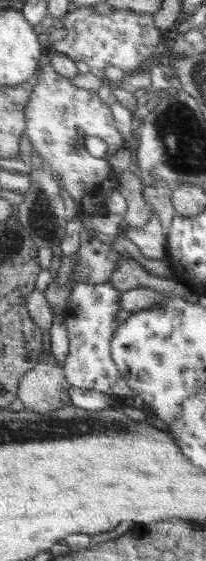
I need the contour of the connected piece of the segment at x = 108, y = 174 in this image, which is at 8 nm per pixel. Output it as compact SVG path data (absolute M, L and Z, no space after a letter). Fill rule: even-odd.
M49 64L42 67L41 74L33 80L28 106L24 109L26 130L32 144L46 167L58 174L65 190L72 196L79 218L105 216L109 214L107 198L118 190L117 176L109 165L109 159L123 147L123 137L115 128L110 106L100 101L97 91L83 90L70 84L70 80L59 75ZM97 136L107 144L103 158L93 158L83 145L75 144L77 138Z

